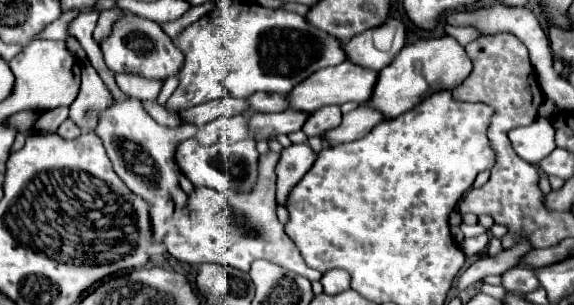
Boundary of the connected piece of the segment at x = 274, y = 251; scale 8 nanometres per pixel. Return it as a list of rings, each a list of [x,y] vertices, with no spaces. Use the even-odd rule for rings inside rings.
[[[268,151],[258,157],[258,185],[250,193],[218,193],[216,189],[194,187],[194,191],[186,199],[186,221],[172,213],[168,217],[168,233],[164,237],[164,247],[170,255],[184,263],[218,263],[230,265],[240,271],[248,271],[252,261],[266,259],[288,271],[294,271],[308,281],[318,281],[322,277],[320,271],[310,269],[300,249],[286,235],[284,225],[276,217],[276,173],[274,167],[278,163],[278,153]]]

